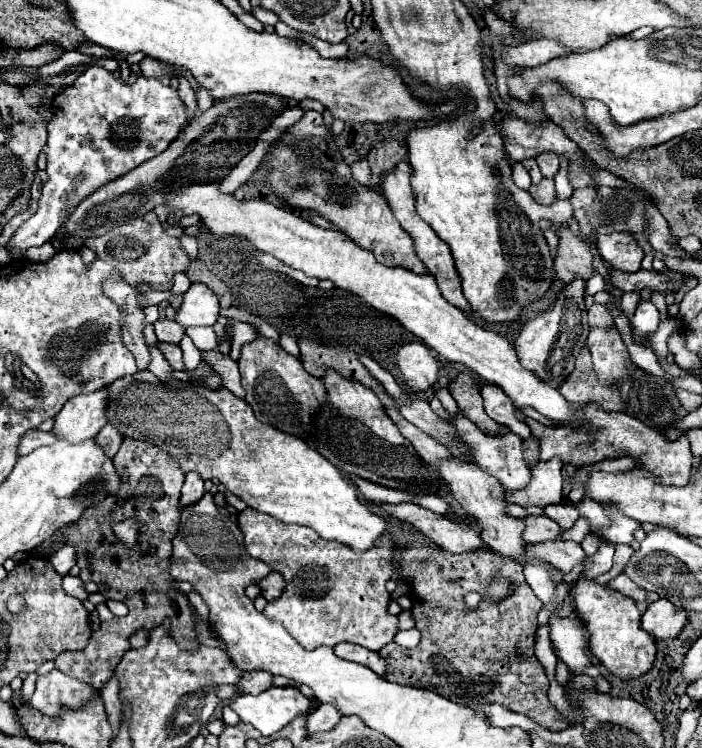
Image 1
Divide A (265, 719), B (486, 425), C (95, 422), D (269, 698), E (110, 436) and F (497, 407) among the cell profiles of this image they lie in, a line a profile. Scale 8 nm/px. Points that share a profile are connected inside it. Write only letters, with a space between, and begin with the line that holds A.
A D
B
C
E
F

